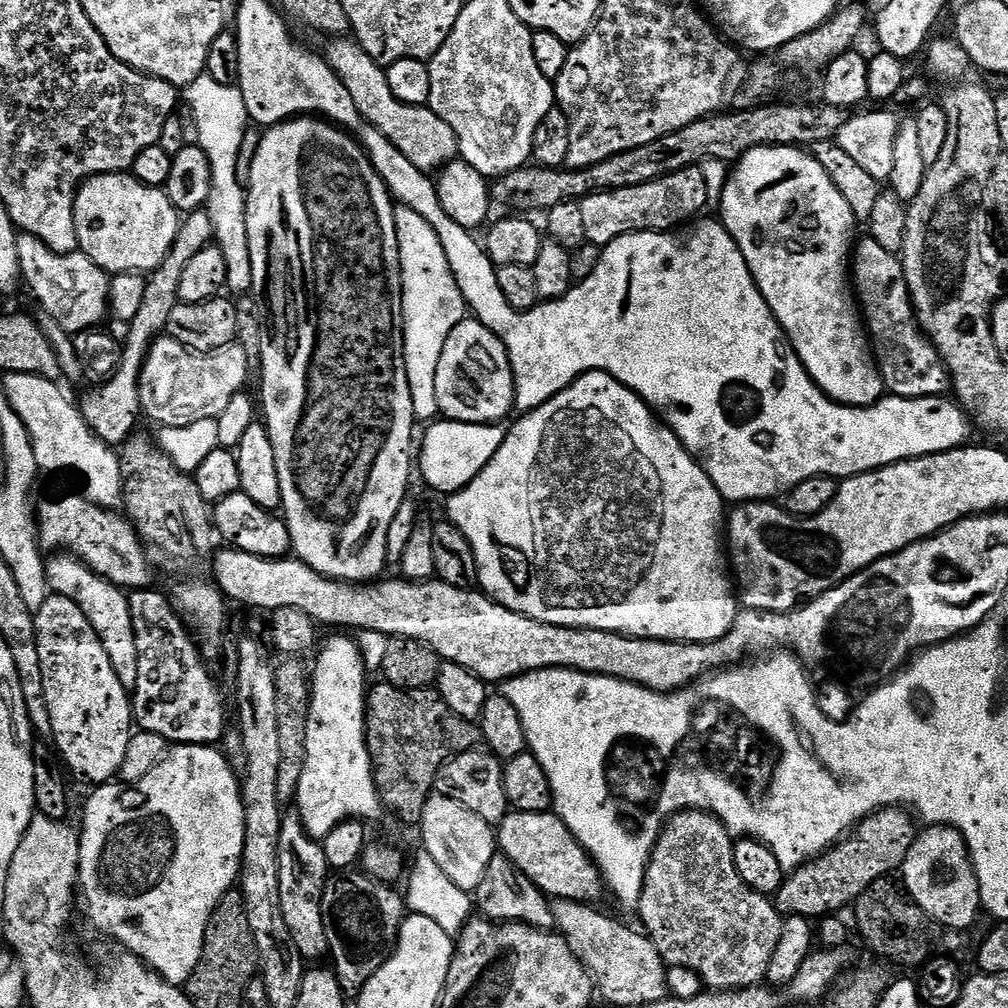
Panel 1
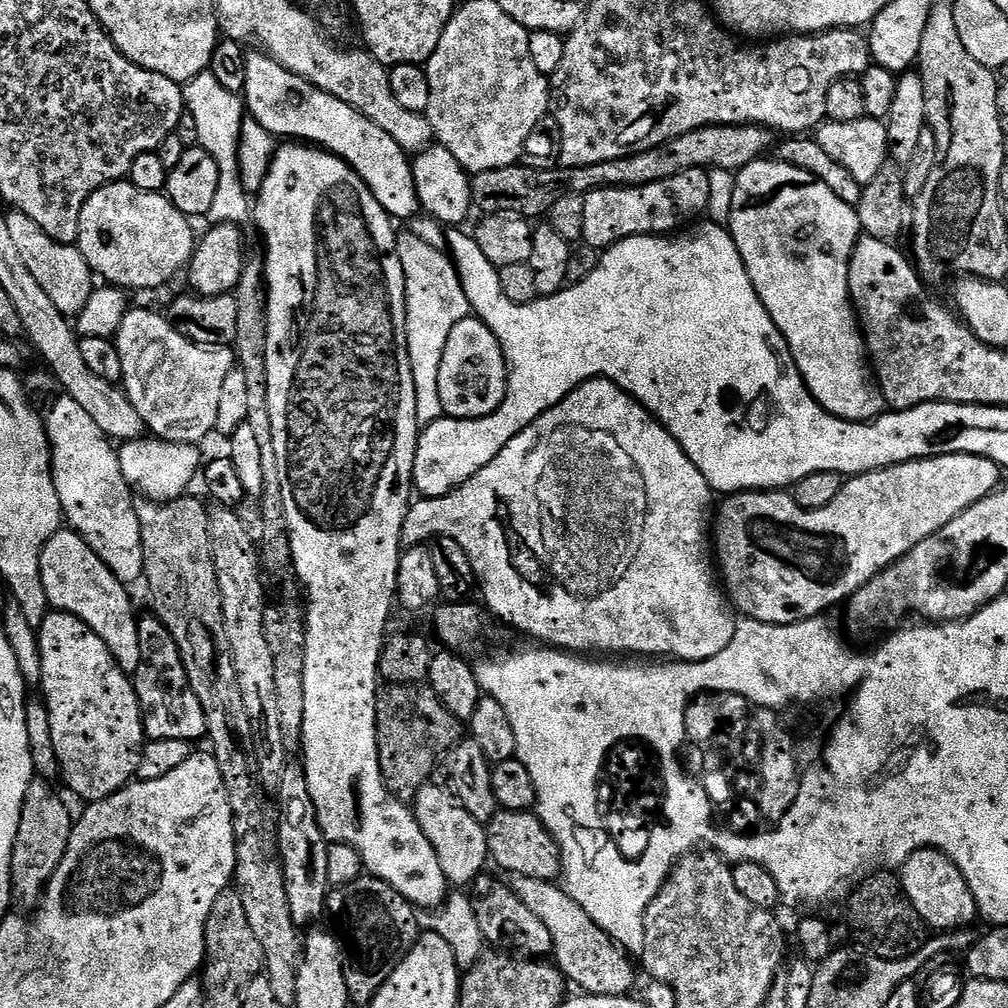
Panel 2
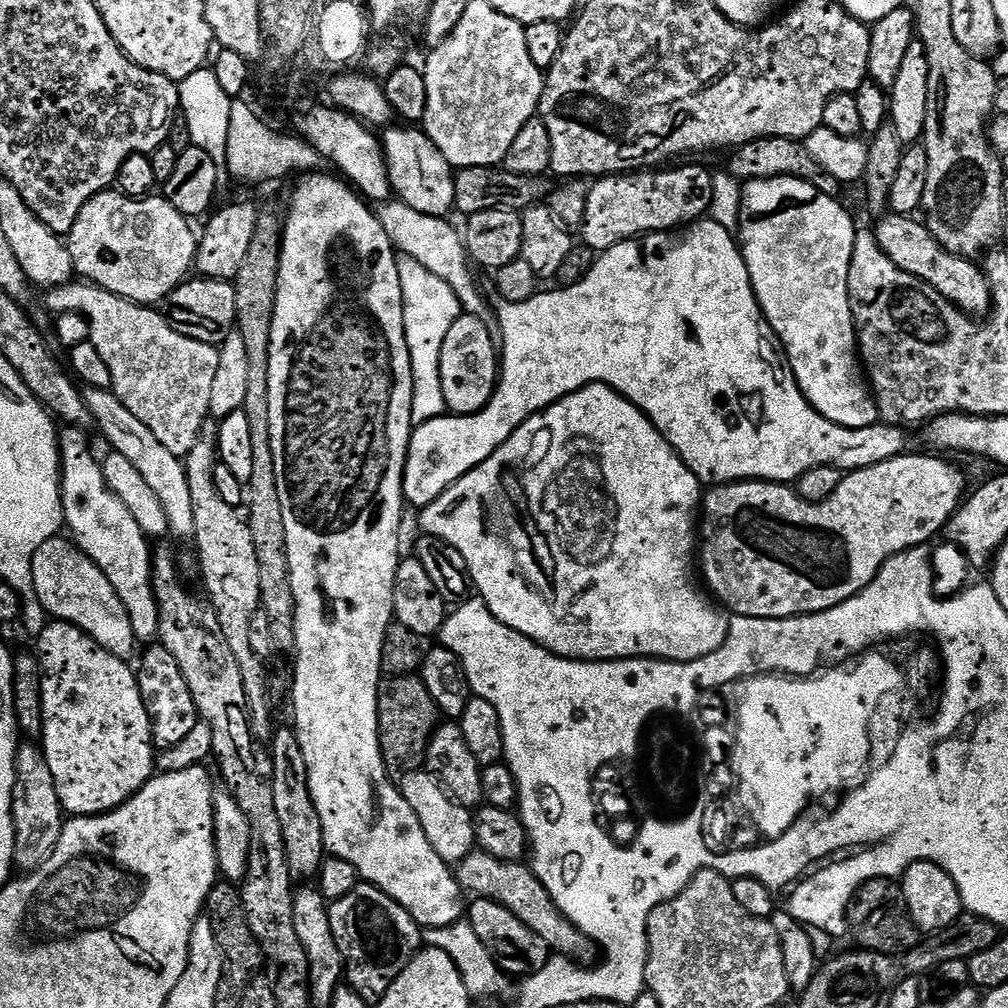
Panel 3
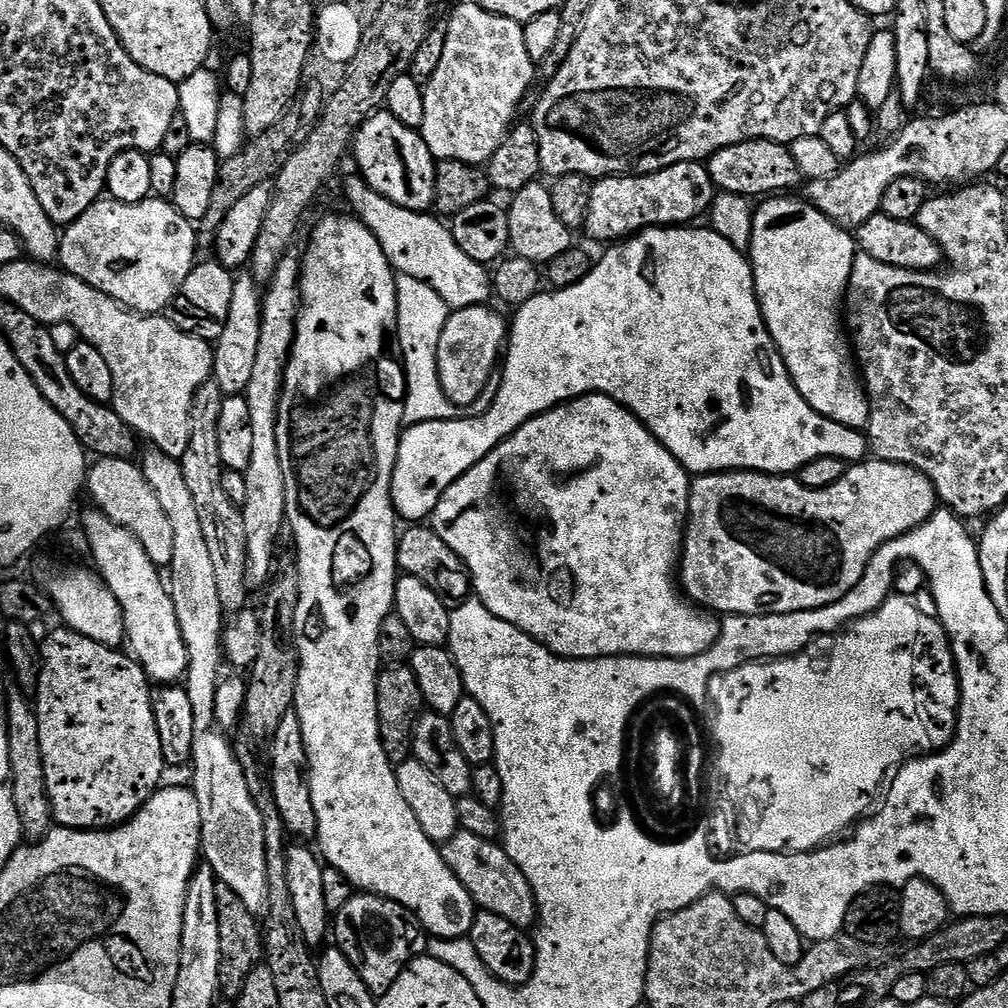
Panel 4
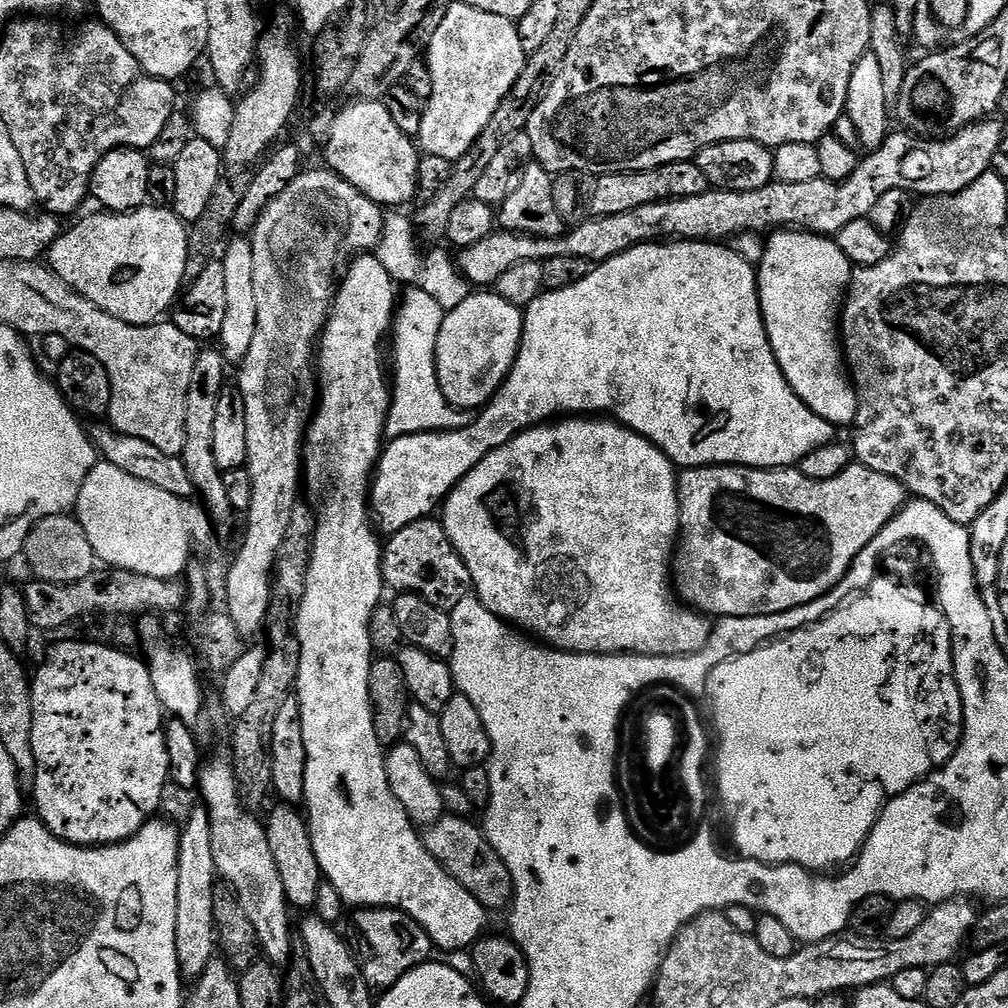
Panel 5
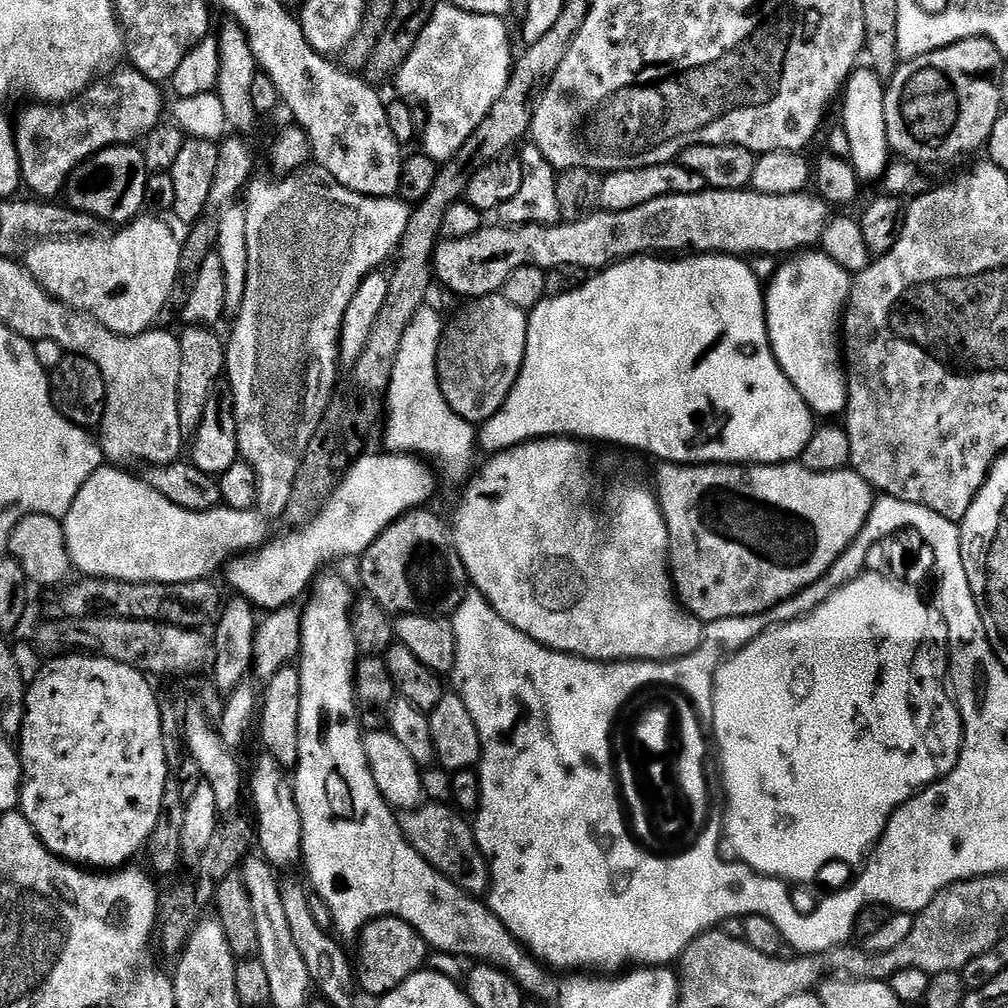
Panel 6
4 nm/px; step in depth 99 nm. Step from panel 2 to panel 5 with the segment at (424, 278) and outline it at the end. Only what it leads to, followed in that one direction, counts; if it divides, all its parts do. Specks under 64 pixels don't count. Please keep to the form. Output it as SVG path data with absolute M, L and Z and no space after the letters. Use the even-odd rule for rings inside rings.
M409 287L405 292L394 313L396 380L394 376L387 435L395 438L413 436L419 432L451 432L458 428L467 428L474 419L473 413L446 402L436 377L438 330L442 330L445 310L425 290Z

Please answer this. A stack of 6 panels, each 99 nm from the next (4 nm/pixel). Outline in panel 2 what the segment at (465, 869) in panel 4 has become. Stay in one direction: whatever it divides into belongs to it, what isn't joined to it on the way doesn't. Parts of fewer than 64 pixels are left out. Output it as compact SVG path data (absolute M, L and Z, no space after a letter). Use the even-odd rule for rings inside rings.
M512 876L510 880L514 894L550 930L554 963L569 981L577 984L581 993L590 996L627 996L633 990L636 972L627 951L613 942L603 930L566 894L559 883L542 878Z

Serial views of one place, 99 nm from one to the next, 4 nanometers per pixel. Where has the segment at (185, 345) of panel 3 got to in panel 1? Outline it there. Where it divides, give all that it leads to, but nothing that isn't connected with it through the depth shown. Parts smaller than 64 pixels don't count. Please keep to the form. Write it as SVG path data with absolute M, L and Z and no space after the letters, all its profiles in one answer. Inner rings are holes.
M163 335L152 343L152 349L144 363L144 369L140 375L140 406L145 417L148 416L160 428L177 428L178 426L190 426L190 422L202 422L203 420L215 420L226 410L238 393L245 391L244 383L248 380L250 369L248 355L239 342L233 342L222 346L213 352L194 352L192 349L182 346L173 336Z

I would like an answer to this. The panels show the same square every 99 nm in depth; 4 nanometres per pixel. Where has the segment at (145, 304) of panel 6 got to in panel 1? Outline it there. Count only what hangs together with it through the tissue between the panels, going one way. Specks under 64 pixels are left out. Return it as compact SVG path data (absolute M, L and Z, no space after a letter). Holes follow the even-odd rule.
M110 172L106 176L91 176L88 180L81 184L76 191L76 201L74 202L74 226L78 230L78 242L80 243L79 251L89 256L103 272L109 274L151 274L164 261L166 254L170 250L170 246L174 246L174 238L180 229L181 213L176 211L176 207L170 202L167 192L146 186L142 182L138 182L136 177L131 174L121 174L118 172Z

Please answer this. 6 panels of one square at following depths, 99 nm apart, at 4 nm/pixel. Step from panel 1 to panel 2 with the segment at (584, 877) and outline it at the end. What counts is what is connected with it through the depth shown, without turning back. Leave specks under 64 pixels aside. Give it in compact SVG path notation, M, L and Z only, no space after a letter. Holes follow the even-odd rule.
M497 811L496 815L487 821L486 831L491 863L493 865L496 863L501 868L499 869L501 873L508 872L507 874L512 876L542 878L550 881L555 881L561 875L560 848L535 811Z

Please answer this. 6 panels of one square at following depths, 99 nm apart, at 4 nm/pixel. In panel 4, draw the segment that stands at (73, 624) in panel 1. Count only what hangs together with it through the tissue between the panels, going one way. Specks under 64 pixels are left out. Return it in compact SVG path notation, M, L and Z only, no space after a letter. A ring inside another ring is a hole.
M67 626L59 627L53 627L40 645L40 685L34 693L52 818L62 828L114 828L125 824L158 791L166 773L152 709L154 692L143 666L131 655L123 656L123 651L102 646Z

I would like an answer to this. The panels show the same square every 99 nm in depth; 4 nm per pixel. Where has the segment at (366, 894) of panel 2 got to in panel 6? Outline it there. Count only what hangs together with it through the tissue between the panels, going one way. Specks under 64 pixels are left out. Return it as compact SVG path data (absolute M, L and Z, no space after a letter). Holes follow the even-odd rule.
M381 916L378 920L371 920L358 937L360 944L360 964L358 960L358 984L372 995L379 998L386 995L390 990L402 986L406 978L421 971L425 967L424 959L430 955L428 944L404 920L397 916Z

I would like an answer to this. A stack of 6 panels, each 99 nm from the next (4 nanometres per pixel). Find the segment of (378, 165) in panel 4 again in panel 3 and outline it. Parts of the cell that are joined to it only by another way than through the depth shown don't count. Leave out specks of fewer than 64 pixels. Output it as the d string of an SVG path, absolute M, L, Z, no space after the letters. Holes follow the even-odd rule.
M416 126L396 127L389 127L385 131L389 132L382 136L384 158L388 165L388 174L395 195L401 203L408 207L413 207L414 210L421 211L422 214L447 217L449 215L448 211L451 213L456 207L454 202L454 182L456 177L452 165L446 162L446 158L438 150L438 146L434 146L434 142L428 137L427 132Z

